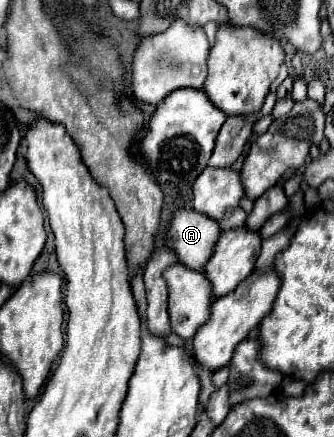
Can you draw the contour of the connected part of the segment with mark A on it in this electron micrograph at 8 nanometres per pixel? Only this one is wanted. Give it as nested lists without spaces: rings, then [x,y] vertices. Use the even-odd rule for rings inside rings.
[[[178,208],[172,212],[166,244],[184,266],[202,270],[220,232],[216,220],[202,216],[194,208]]]

